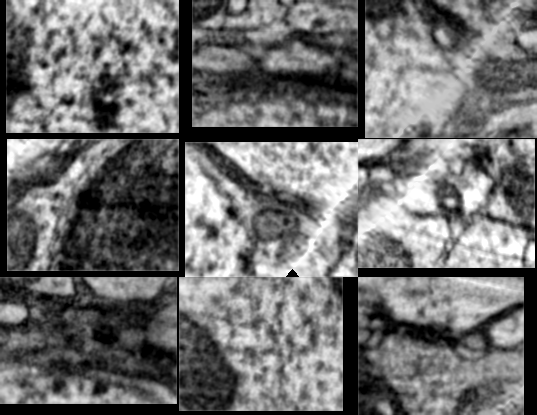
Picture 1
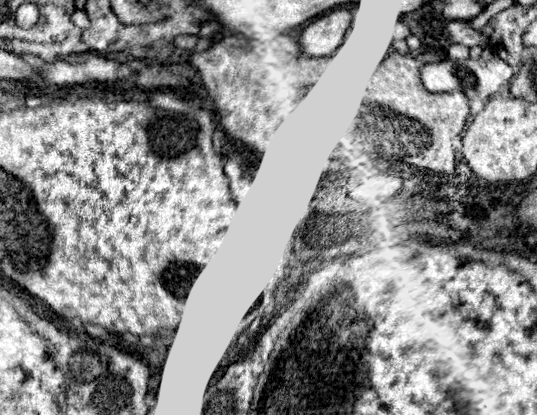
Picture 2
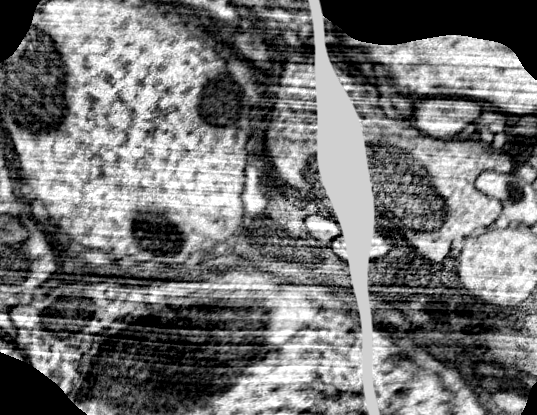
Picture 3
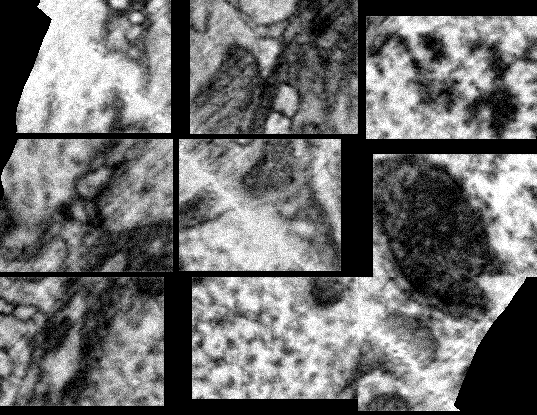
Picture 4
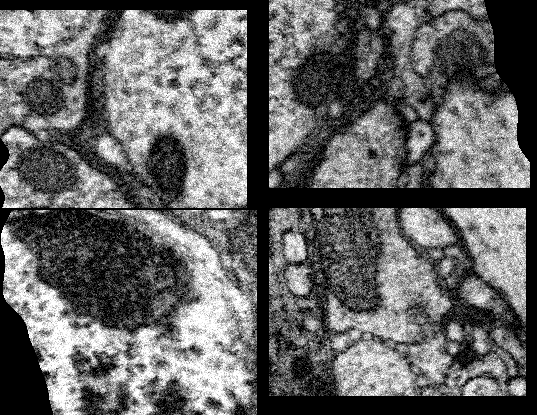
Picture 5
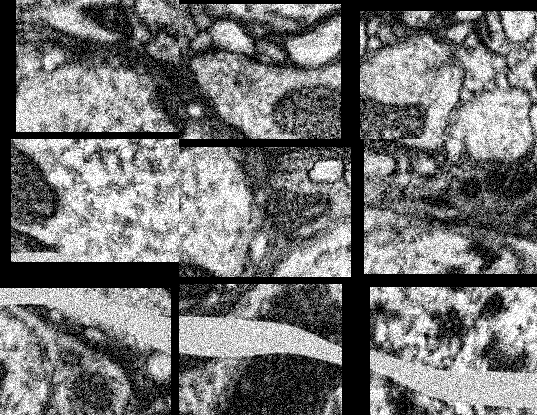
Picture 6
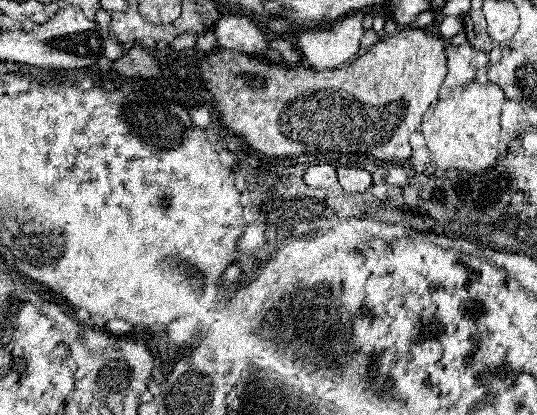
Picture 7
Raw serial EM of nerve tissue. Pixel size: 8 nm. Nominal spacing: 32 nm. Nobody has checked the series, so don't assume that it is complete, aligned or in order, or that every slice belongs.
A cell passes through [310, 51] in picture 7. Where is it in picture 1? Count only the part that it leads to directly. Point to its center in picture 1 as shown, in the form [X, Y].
[509, 331]

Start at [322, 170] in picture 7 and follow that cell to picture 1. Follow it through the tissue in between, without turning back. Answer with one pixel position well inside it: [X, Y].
[535, 40]

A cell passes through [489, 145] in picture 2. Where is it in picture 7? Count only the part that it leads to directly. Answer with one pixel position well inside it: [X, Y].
[465, 133]

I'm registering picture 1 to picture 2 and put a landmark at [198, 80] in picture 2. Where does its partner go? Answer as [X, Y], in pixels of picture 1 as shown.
[376, 373]

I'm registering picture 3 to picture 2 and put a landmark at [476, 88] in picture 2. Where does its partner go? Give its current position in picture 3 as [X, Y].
[513, 209]

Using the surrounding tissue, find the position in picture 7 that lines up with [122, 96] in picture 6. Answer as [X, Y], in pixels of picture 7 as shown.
[90, 113]

